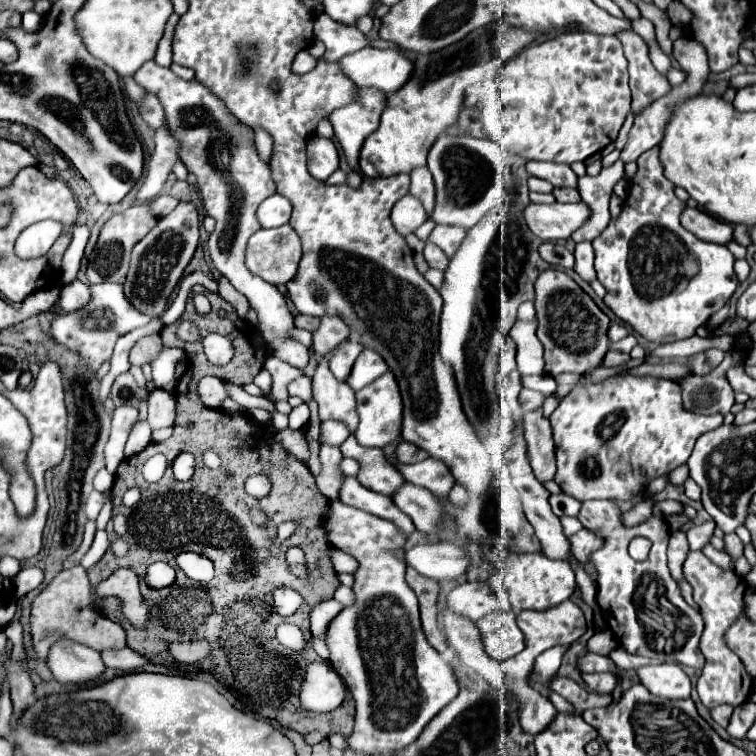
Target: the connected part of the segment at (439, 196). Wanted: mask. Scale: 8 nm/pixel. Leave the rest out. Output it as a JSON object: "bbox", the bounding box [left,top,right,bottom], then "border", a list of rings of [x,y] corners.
{"bbox":[429,136,509,228],"border":[[[449,136],[437,138],[429,150],[429,170],[435,182],[435,210],[431,220],[445,226],[473,228],[493,206],[503,202],[503,170],[507,166],[509,152],[487,138],[473,136]]]}

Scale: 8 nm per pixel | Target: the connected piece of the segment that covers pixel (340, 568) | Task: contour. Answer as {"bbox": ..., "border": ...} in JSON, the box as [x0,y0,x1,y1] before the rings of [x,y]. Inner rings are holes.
{"bbox":[331,550,357,574],"border":[[[331,550],[331,562],[333,562],[333,568],[335,572],[349,572],[353,574],[357,570],[357,560],[353,560],[351,556],[345,556],[341,550]]]}

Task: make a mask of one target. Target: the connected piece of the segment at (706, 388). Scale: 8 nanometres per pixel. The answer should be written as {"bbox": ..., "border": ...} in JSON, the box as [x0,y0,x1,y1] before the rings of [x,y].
{"bbox":[681,354,735,414],"border":[[[731,354],[707,376],[689,376],[681,380],[683,404],[687,410],[697,414],[727,414],[735,404],[735,392],[731,390],[725,372],[735,362]]]}

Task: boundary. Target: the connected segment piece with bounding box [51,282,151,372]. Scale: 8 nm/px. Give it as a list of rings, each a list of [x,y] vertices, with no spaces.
[[[89,284],[89,290],[91,300],[83,308],[75,312],[61,312],[55,316],[55,320],[51,322],[51,338],[55,340],[55,344],[79,354],[83,360],[87,360],[87,368],[91,372],[97,372],[101,364],[111,358],[115,342],[123,334],[145,326],[151,318],[147,318],[147,314],[139,314],[127,302],[127,298],[123,298],[121,284]]]

